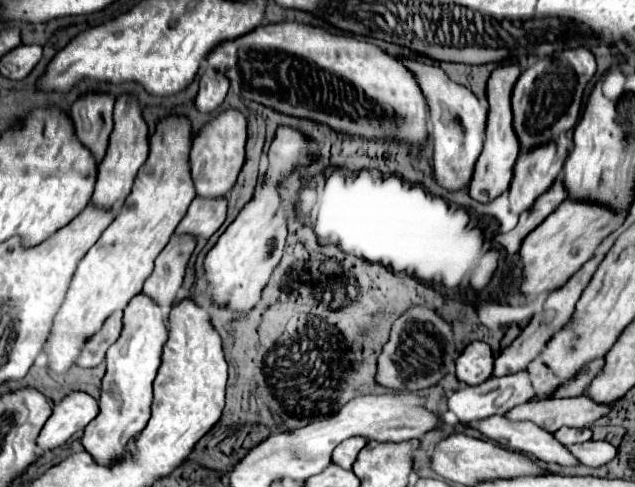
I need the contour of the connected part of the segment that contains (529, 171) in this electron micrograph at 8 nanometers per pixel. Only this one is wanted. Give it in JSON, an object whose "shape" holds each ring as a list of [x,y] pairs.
{"shape":[[[544,144],[532,154],[524,154],[514,166],[514,178],[508,190],[510,212],[522,214],[532,208],[538,196],[542,196],[558,178],[562,160],[556,162],[556,144]]]}

